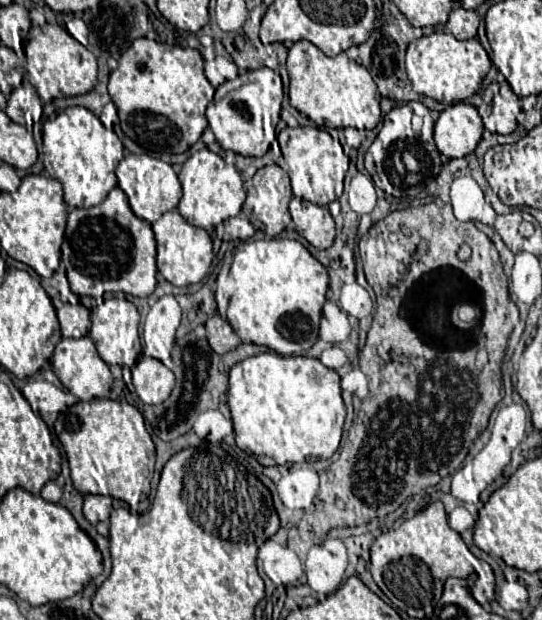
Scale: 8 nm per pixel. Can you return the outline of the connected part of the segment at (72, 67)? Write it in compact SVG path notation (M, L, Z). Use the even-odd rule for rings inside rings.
M59 24L31 28L29 42L25 46L25 56L27 78L35 86L43 102L51 102L59 96L87 94L97 86L97 58Z

